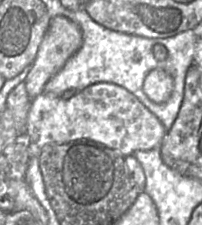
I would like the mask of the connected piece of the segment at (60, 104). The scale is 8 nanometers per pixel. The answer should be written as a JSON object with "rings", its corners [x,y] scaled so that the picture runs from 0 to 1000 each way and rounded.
{"rings":[[[490,364],[337,440],[218,409],[163,436],[124,591],[149,613],[158,658],[208,662],[233,640],[317,640],[436,618],[624,698],[673,671],[733,671],[787,653],[827,578],[629,396],[559,369]]]}

